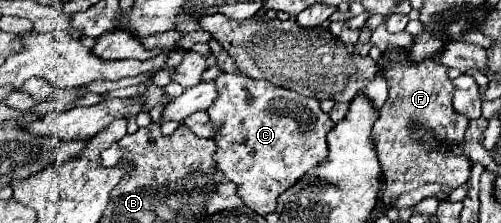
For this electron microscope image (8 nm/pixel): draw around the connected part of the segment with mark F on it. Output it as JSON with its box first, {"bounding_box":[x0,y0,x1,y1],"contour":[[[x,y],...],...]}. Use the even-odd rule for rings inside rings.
{"bounding_box":[373,47,471,207],"contour":[[[387,47],[383,51],[383,59],[385,59],[385,75],[391,83],[391,95],[389,95],[389,101],[385,103],[385,107],[381,109],[379,113],[379,119],[375,121],[373,125],[373,145],[375,145],[375,151],[377,151],[377,159],[379,159],[379,165],[383,169],[383,203],[387,207],[393,207],[393,201],[397,197],[401,197],[403,193],[409,193],[425,183],[443,183],[451,189],[459,187],[461,183],[465,183],[469,179],[469,171],[471,171],[471,163],[467,163],[465,157],[455,157],[455,155],[449,155],[449,145],[462,143],[464,139],[465,129],[469,125],[469,119],[465,119],[463,115],[459,115],[453,108],[453,93],[455,93],[455,85],[451,83],[449,75],[447,75],[447,67],[445,65],[439,65],[431,59],[425,59],[425,61],[419,61],[419,63],[413,63],[413,61],[407,61],[407,55],[403,53],[401,47]],[[415,123],[421,123],[421,127],[425,127],[429,133],[433,133],[439,141],[447,143],[447,150],[442,149],[429,149],[429,147],[423,147],[419,143],[419,137],[421,133],[415,133],[411,135],[411,127]]]}

